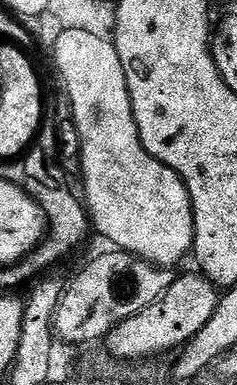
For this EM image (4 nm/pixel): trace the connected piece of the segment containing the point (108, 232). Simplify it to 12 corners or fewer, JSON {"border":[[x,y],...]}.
{"border":[[64,29],[91,227],[176,267],[195,245],[179,174],[141,144],[115,43]]}

